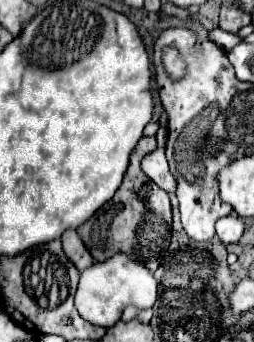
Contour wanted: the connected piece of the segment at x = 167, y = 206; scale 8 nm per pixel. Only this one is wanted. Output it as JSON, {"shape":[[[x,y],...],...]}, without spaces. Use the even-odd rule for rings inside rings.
{"shape":[[[144,136],[132,156],[130,156],[130,166],[126,170],[124,182],[120,184],[120,188],[116,190],[114,198],[108,200],[102,208],[98,208],[80,228],[80,236],[86,244],[86,248],[90,250],[90,254],[94,256],[94,260],[102,262],[108,260],[110,256],[114,256],[116,252],[126,252],[130,254],[134,260],[140,260],[144,264],[150,262],[150,272],[156,272],[156,268],[160,266],[160,260],[164,258],[168,246],[170,246],[170,230],[172,230],[172,204],[168,194],[158,188],[140,168],[144,156],[148,156],[152,150],[156,150],[156,136]],[[140,222],[144,222],[146,226],[146,246],[142,246],[138,242],[138,226]]]}

